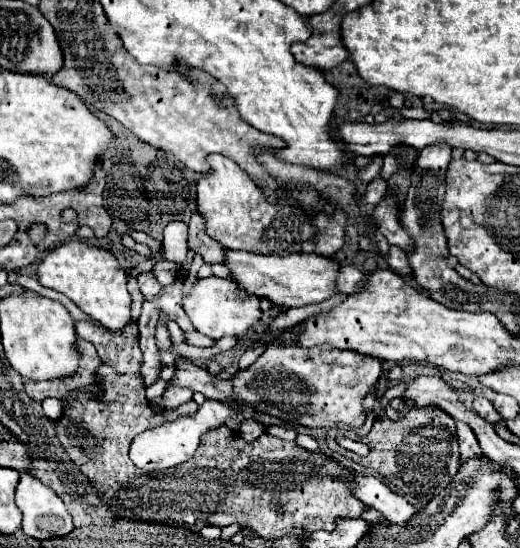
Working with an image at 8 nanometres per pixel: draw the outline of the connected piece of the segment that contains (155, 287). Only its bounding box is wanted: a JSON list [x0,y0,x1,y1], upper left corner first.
[137,271,161,299]

